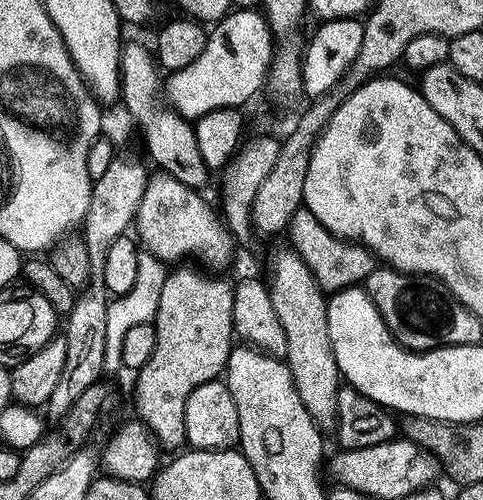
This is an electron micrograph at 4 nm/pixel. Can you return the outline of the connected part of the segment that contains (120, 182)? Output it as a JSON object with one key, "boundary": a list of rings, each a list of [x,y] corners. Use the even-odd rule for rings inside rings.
{"boundary":[[[116,156],[107,167],[107,172],[99,180],[93,182],[91,203],[83,222],[83,240],[87,259],[89,260],[89,283],[80,290],[75,307],[67,315],[63,325],[63,336],[67,343],[67,363],[63,363],[63,375],[59,375],[59,383],[55,383],[55,391],[51,391],[51,399],[47,406],[50,418],[59,419],[87,391],[87,387],[98,384],[105,371],[104,352],[106,350],[107,311],[111,294],[105,288],[103,267],[107,259],[107,251],[117,237],[126,236],[137,219],[139,199],[143,199],[143,191],[147,180],[147,172],[137,161],[129,157]]]}

